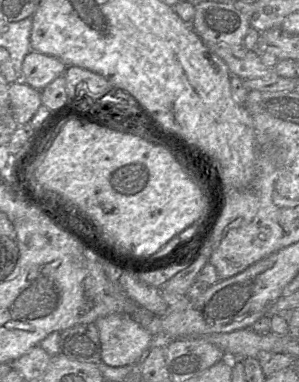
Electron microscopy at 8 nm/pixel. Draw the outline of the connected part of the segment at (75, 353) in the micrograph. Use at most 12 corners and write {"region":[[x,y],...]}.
{"region":[[95,323],[60,333],[60,354],[81,363],[101,361]]}

